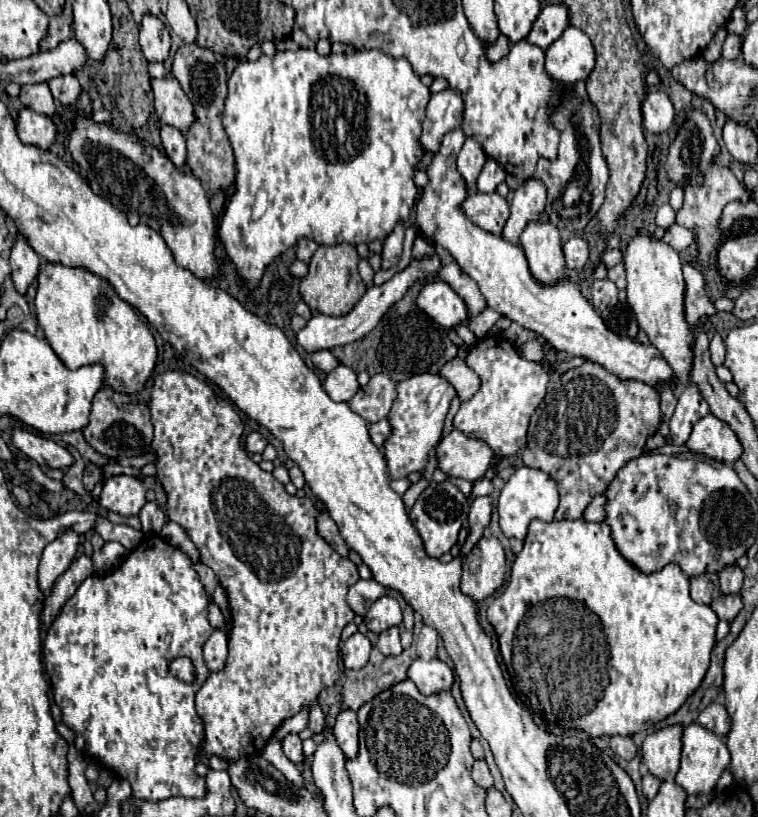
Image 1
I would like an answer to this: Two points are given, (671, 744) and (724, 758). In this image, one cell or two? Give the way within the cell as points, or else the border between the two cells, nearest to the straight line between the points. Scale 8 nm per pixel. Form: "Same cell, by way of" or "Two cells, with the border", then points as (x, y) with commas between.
Two cells, with the border (675, 781), (677, 772), (680, 768), (682, 737), (684, 727)

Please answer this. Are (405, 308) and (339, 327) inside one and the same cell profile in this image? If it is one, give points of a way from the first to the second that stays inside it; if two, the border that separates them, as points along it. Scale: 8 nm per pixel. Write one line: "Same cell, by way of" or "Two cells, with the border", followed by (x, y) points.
Two cells, with the border (331, 351), (333, 348), (346, 346), (364, 338), (379, 324), (387, 310), (401, 300), (405, 292), (418, 279), (429, 279)

